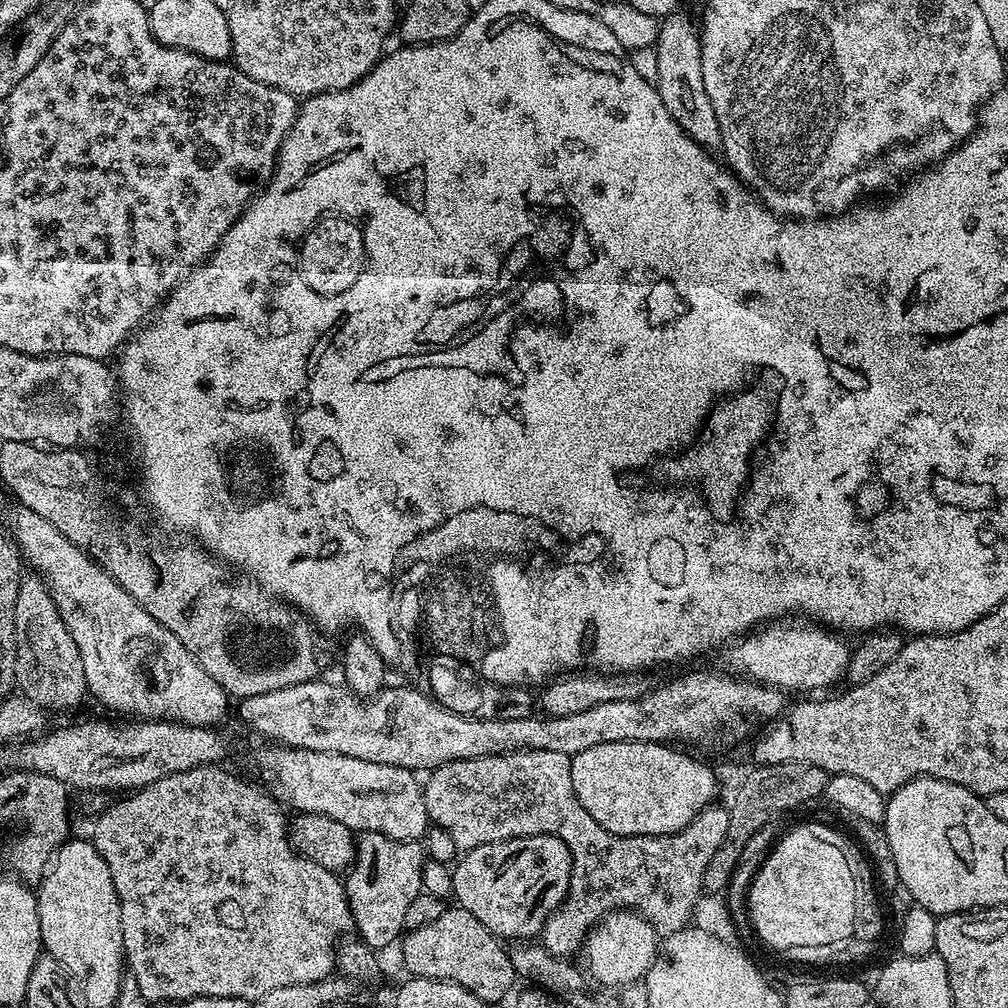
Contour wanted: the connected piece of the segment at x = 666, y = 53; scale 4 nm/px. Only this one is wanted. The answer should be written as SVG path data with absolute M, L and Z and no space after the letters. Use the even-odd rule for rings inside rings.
M684 10L671 12L659 21L659 32L654 45L658 56L658 76L655 83L660 89L660 97L678 126L694 142L709 150L722 145L722 130L702 86L702 54L700 53L700 28L684 13Z

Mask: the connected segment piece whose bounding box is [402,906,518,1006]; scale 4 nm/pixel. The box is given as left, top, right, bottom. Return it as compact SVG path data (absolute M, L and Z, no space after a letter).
M459 906L449 907L438 918L438 922L430 922L430 926L413 928L403 937L404 944L404 964L409 968L412 976L425 976L431 980L449 980L474 994L479 1000L483 1000L485 1005L496 1004L512 988L512 983L517 983L518 977L511 965L509 949L496 937L474 914Z

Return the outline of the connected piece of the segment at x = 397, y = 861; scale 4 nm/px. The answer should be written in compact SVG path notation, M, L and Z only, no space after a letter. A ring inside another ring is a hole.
M365 832L357 839L356 860L343 877L344 893L348 899L352 922L359 939L373 950L388 948L396 939L397 943L405 931L406 909L410 906L410 902L414 902L414 898L418 898L423 886L426 855L419 848L420 846L415 840L395 840L377 832Z

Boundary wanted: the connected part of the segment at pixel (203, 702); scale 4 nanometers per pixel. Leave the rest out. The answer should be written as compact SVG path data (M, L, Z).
M13 507L12 528L10 535L20 547L20 555L24 557L27 567L42 574L54 602L58 606L58 614L62 622L66 622L66 630L70 630L70 638L78 646L78 654L82 654L82 670L86 670L86 682L91 699L96 699L108 708L117 708L120 712L129 712L129 717L144 720L171 720L178 724L193 724L199 728L219 725L220 719L228 712L230 697L228 693L198 666L194 654L178 642L162 622L150 618L122 586L102 565L97 564L85 549L74 546L70 538L66 538L46 518L34 514L34 510Z

